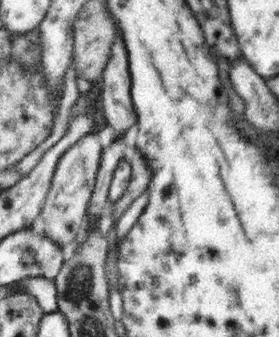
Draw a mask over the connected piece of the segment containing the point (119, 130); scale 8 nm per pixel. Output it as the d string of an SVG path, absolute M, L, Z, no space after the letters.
M118 29L118 40L115 42L111 60L102 76L103 109L106 123L114 129L113 141L123 137L134 123L139 123L139 115L136 113L132 97L133 81L128 48L120 29Z

